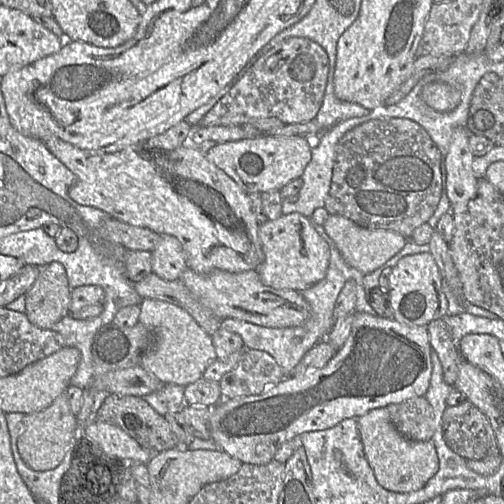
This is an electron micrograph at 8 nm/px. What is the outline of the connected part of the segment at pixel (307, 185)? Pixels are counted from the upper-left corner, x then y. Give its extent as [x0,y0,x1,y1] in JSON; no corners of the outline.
[282,115,368,218]

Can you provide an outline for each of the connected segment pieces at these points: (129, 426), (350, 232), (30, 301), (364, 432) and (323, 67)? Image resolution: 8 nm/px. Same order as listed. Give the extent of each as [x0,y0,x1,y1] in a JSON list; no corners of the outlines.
[[94,394,178,453],[324,215,408,275],[25,262,72,329],[357,407,439,492],[199,37,330,126]]

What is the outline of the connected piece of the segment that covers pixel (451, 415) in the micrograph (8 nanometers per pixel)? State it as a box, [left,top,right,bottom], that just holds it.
[443,400,500,460]

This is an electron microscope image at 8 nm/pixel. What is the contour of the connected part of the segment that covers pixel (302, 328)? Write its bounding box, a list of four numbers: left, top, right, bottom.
[220,264,346,376]

